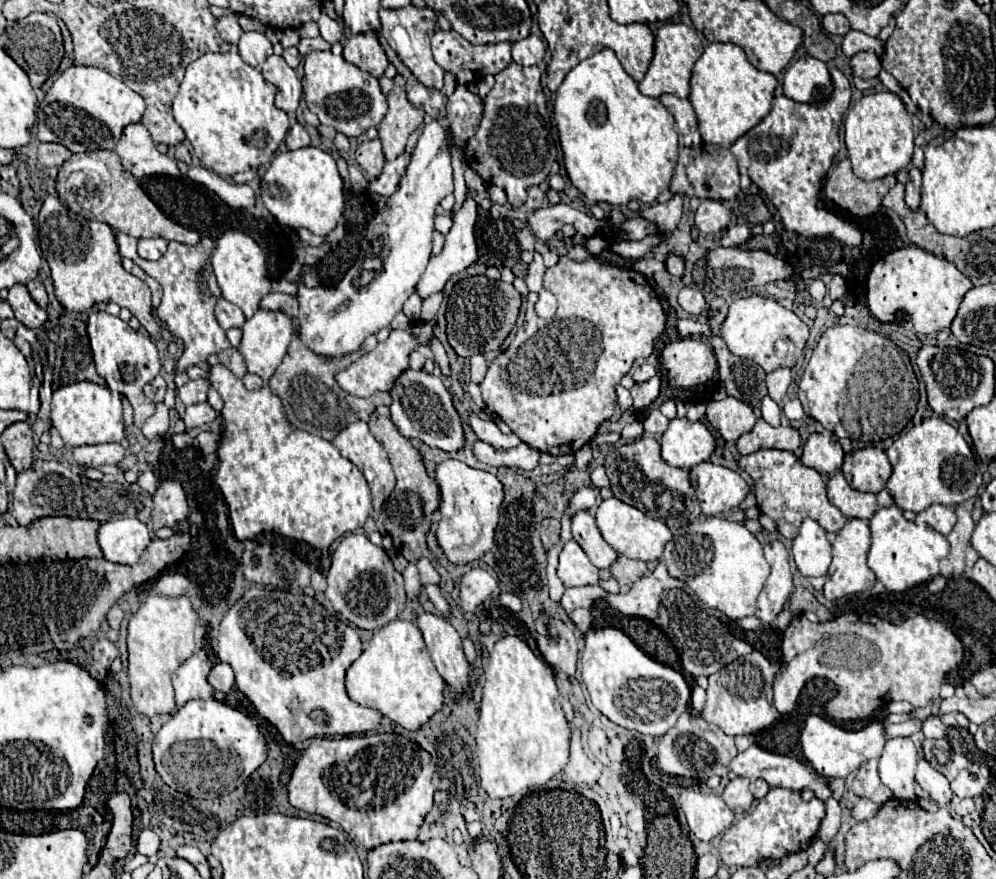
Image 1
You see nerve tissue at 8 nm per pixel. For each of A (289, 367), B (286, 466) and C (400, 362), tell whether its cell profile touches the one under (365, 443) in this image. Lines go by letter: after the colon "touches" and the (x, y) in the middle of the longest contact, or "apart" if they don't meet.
A: touches (346, 427)
B: touches (358, 469)
C: apart

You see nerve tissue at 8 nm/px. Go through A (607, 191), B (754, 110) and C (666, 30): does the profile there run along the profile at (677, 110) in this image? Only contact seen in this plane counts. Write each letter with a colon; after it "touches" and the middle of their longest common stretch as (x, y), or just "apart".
A: touches (672, 117)
B: touches (696, 117)
C: touches (673, 94)

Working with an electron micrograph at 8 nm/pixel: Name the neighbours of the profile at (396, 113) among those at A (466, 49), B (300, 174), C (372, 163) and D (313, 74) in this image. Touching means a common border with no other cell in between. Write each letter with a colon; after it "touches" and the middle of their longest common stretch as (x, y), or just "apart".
A: apart
B: apart
C: touches (382, 148)
D: touches (386, 112)

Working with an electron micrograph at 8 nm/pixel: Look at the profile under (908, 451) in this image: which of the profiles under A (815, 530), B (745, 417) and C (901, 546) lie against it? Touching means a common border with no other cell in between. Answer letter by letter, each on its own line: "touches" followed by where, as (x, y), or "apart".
A: apart
B: apart
C: touches (898, 506)

